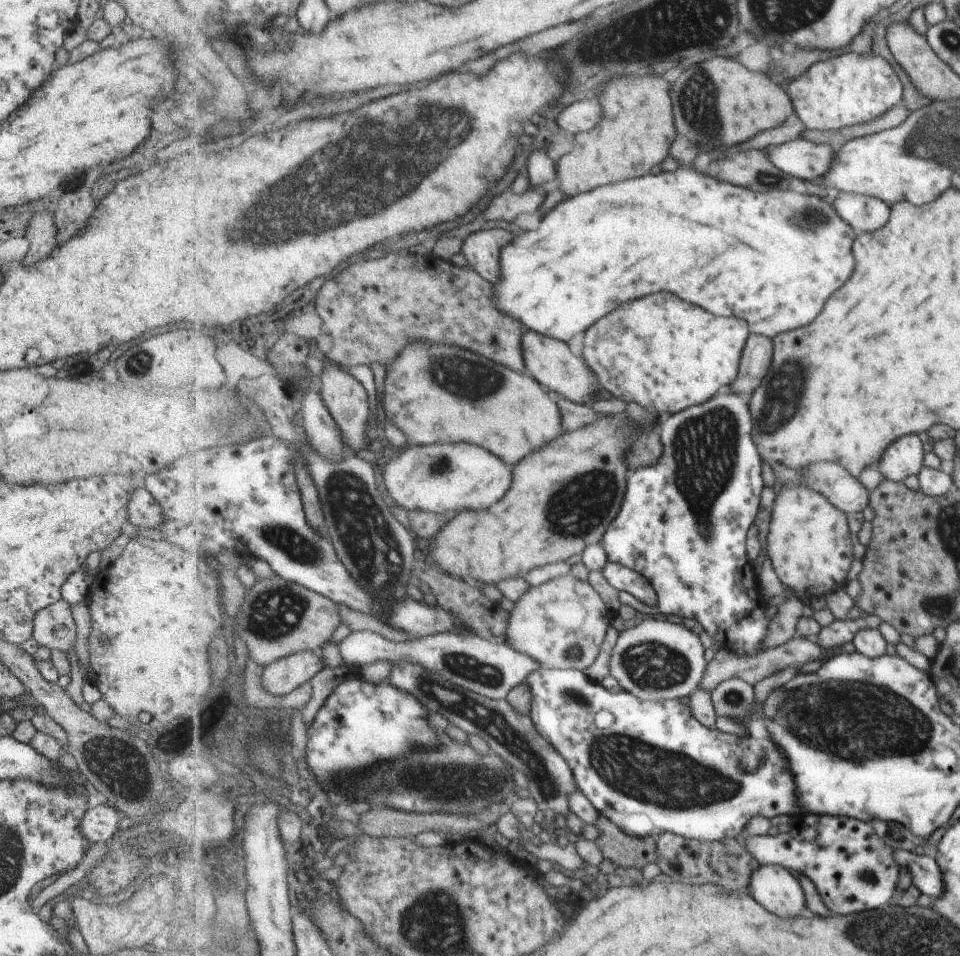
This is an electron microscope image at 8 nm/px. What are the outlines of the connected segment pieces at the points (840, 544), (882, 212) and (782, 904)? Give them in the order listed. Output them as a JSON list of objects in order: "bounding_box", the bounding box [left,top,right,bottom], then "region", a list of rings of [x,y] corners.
[{"bounding_box":[766,484,855,598],"region":[[[789,484],[776,492],[766,548],[774,572],[785,588],[805,598],[844,588],[855,560],[847,516],[815,489]]]},{"bounding_box":[833,192,890,234],"region":[[[839,192],[833,206],[857,234],[881,229],[889,220],[890,207],[871,195]]]},{"bounding_box":[750,865,808,917],"region":[[[761,865],[750,880],[750,895],[775,914],[798,917],[808,914],[802,883],[781,865]]]}]

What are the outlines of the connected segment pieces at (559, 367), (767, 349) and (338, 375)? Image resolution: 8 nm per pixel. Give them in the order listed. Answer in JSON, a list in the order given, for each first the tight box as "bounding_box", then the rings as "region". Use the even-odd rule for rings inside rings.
[{"bounding_box":[522,329,595,404],"region":[[[529,329],[524,330],[522,349],[529,374],[540,384],[547,386],[549,390],[555,391],[558,397],[565,397],[583,404],[595,394],[593,382],[591,382],[593,370],[586,363],[586,359],[575,356],[565,342]]]},{"bounding_box":[727,332,774,400],"region":[[[757,332],[752,333],[742,354],[738,377],[727,390],[750,400],[771,368],[774,359],[774,339]]]},{"bounding_box":[320,359,369,455],"region":[[[326,359],[320,372],[320,392],[323,402],[331,411],[333,418],[340,424],[346,443],[349,443],[360,455],[367,453],[367,418],[369,418],[369,398],[365,385],[341,363]]]}]

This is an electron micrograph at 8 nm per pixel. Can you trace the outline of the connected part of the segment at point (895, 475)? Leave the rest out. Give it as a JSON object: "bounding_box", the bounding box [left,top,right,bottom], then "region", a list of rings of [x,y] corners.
{"bounding_box":[877,435,923,482],"region":[[[917,435],[894,440],[880,456],[877,464],[880,475],[893,482],[902,482],[911,474],[917,475],[923,466],[923,449]]]}

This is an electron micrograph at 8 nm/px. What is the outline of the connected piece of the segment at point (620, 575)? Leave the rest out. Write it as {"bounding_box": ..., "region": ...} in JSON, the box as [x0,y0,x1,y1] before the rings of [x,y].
{"bounding_box":[601,560,658,606],"region":[[[607,560],[601,570],[606,578],[618,591],[627,591],[634,594],[643,602],[656,606],[658,601],[654,585],[645,580],[638,572],[630,567]]]}

